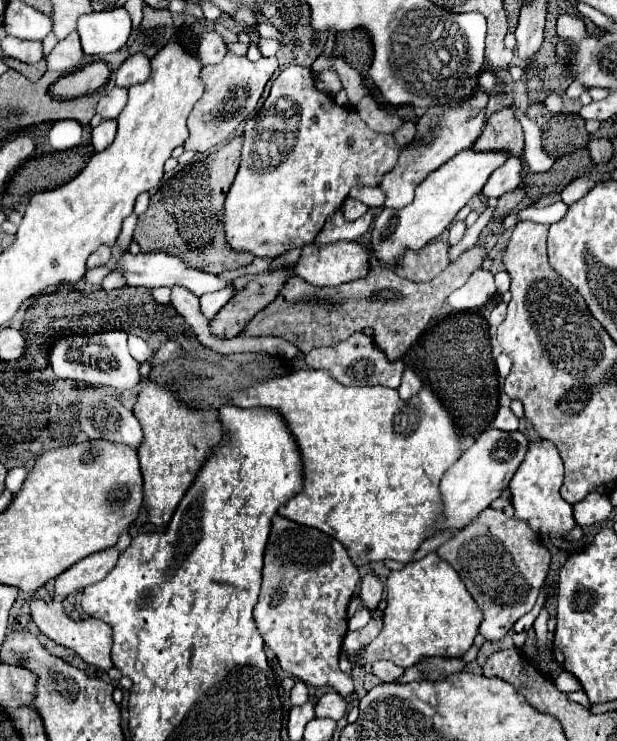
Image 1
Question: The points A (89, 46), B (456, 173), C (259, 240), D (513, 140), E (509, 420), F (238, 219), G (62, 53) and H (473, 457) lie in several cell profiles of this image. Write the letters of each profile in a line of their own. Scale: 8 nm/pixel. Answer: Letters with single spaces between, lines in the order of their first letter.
A
B
C F
D
E
G
H

